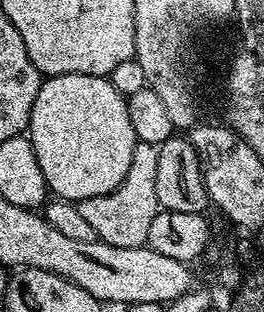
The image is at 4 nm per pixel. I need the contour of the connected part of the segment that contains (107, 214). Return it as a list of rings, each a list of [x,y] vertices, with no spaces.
[[[138,143],[132,154],[132,166],[128,166],[128,174],[124,174],[124,182],[120,182],[116,190],[77,201],[80,215],[90,223],[92,230],[96,230],[103,244],[121,248],[141,248],[146,244],[152,218],[156,218],[160,211],[156,198],[156,166],[159,159],[158,145]]]

